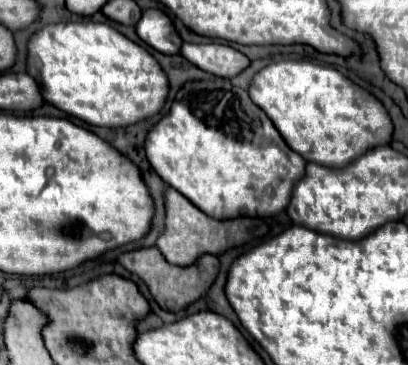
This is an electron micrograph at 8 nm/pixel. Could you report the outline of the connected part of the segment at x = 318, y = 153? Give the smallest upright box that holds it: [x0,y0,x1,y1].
[248,60,392,166]

